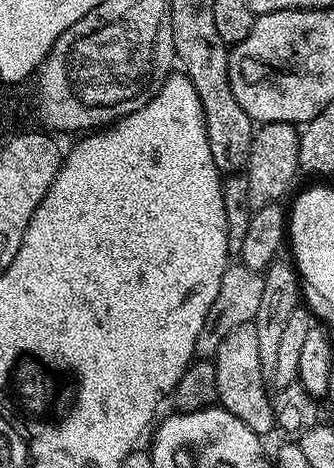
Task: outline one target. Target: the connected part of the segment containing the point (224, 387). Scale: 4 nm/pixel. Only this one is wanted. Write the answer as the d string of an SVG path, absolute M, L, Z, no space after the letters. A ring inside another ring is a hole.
M255 321L238 324L226 340L222 340L222 348L218 348L214 359L216 375L218 376L218 402L225 410L229 410L246 428L256 434L267 436L274 430L274 408L269 391L264 391L266 386L266 371L262 368L262 360L258 360L258 328Z

